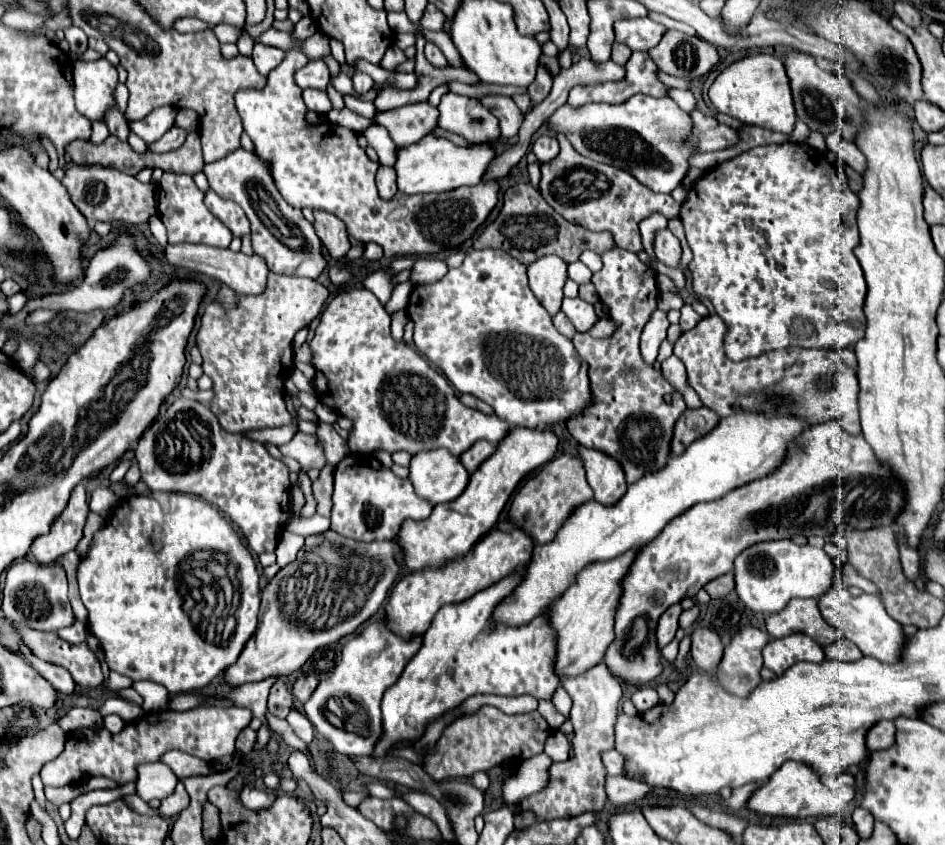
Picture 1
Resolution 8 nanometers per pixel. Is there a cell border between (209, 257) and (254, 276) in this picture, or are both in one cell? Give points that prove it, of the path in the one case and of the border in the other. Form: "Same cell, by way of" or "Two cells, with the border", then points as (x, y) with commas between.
Same cell, by way of (237, 274), (248, 284)

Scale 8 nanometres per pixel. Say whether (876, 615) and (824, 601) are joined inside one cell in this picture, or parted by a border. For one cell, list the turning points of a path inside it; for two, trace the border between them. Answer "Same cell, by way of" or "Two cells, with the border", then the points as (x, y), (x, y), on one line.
Same cell, by way of (864, 616), (836, 605)

